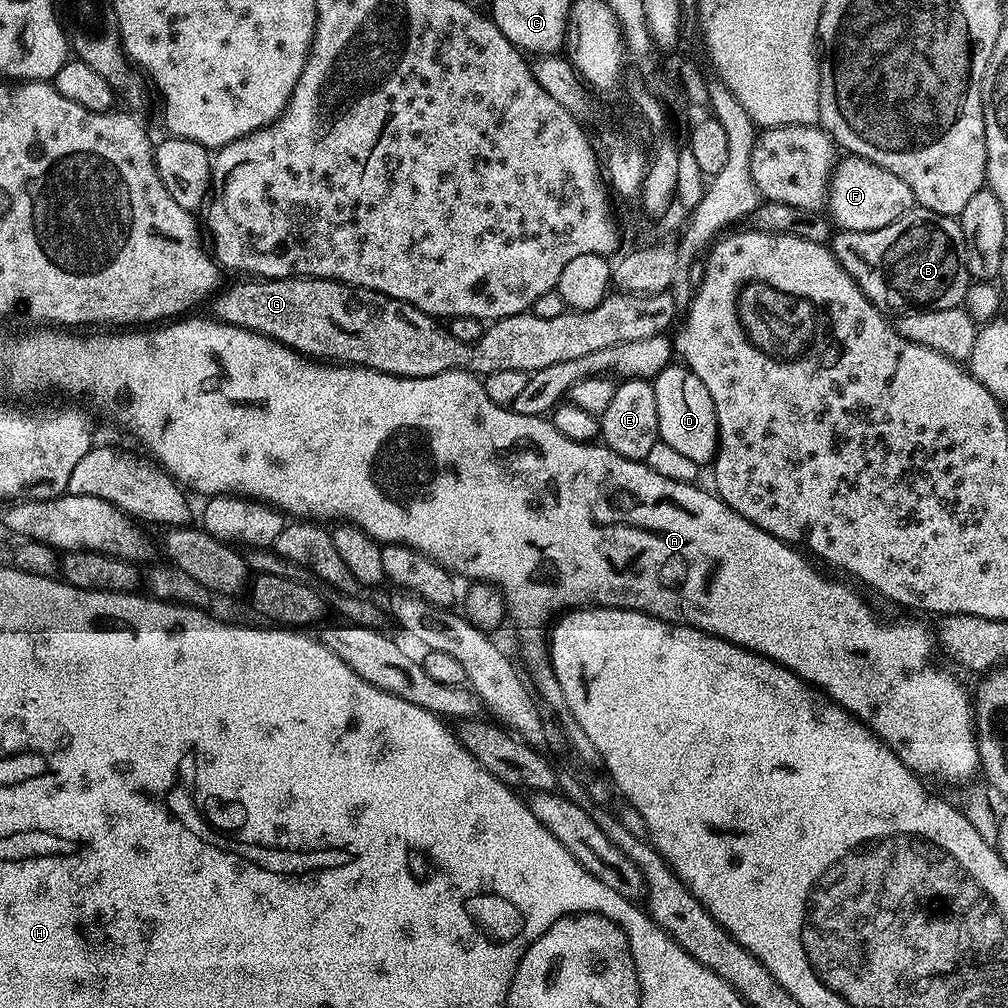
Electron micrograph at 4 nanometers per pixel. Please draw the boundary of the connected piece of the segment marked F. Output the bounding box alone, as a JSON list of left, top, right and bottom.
[826,154,914,232]

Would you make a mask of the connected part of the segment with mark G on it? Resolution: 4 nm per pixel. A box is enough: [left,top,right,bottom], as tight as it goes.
[211,278,678,378]

